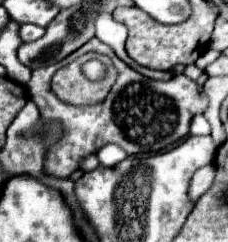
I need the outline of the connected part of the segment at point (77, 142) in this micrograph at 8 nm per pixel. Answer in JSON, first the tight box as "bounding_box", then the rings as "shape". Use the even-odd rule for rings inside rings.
{"bounding_box":[26,38,208,178],"shape":[[[92,38],[86,42],[82,48],[66,56],[64,60],[32,70],[32,78],[26,84],[28,98],[34,100],[34,104],[40,108],[40,114],[44,120],[60,120],[64,126],[64,138],[52,146],[52,150],[46,154],[46,172],[54,176],[64,176],[68,178],[72,172],[76,172],[82,164],[82,160],[90,154],[96,154],[102,146],[106,144],[118,144],[126,154],[156,154],[178,140],[182,140],[188,134],[188,126],[194,114],[202,114],[208,106],[208,98],[202,92],[202,88],[194,82],[188,80],[184,74],[176,74],[166,82],[156,82],[140,76],[132,68],[128,68],[106,44],[102,44],[98,38]],[[86,52],[98,52],[106,54],[112,64],[118,70],[116,84],[112,86],[110,94],[106,100],[90,106],[74,106],[74,104],[64,104],[50,88],[50,80],[56,70],[62,66],[70,64],[78,56]]]}

